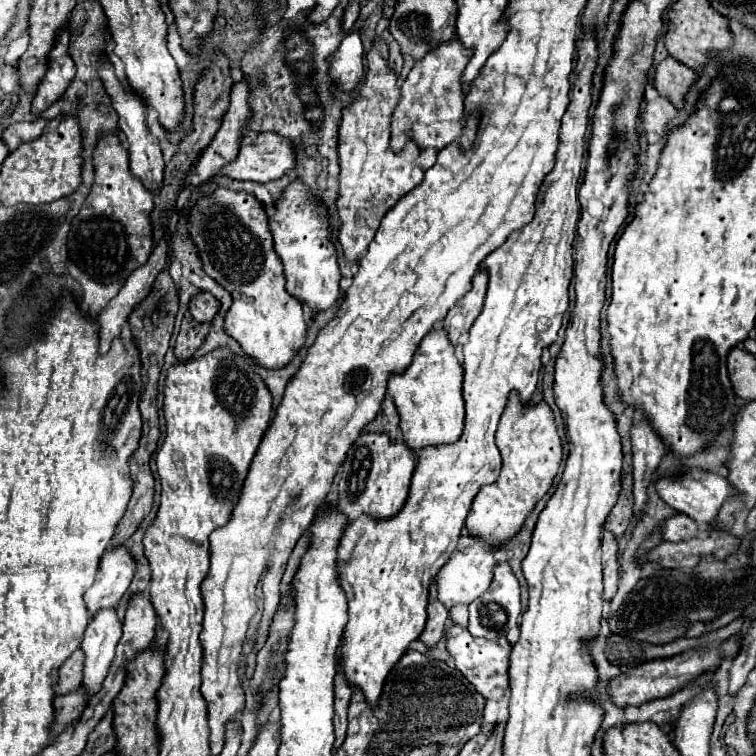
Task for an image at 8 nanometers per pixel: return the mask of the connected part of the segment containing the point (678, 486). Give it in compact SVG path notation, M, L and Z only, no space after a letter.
M697 470L689 472L683 478L675 478L675 480L663 478L663 480L659 480L657 482L657 492L671 508L675 508L679 512L685 512L699 526L717 524L717 516L719 516L719 510L721 510L723 502L735 496L735 488L731 486L731 482L727 478L723 478L719 474L713 474L713 472L697 472Z

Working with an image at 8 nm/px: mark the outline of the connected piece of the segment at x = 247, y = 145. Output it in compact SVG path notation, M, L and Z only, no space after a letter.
M263 132L257 140L245 136L235 162L225 166L221 172L231 178L267 184L279 180L289 170L295 170L295 166L295 144L275 132Z

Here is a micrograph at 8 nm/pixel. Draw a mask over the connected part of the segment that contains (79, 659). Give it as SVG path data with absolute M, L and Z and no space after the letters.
M75 650L61 666L59 670L59 682L55 686L55 692L57 696L59 694L67 694L67 692L73 692L81 686L81 680L83 680L83 662L85 662L85 654L83 650Z

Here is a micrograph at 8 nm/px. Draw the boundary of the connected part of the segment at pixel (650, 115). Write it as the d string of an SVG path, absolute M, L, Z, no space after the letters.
M665 98L645 104L641 120L643 120L643 128L645 128L649 144L655 144L655 142L667 138L669 122L675 120L677 114L679 114L679 110Z

